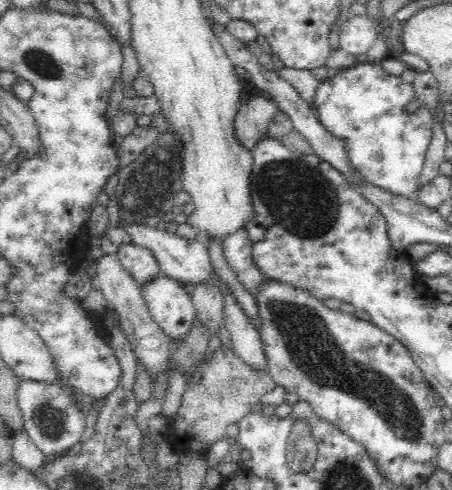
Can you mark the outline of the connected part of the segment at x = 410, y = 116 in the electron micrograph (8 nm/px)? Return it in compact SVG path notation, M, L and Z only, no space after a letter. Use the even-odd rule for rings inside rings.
M379 62L355 63L340 74L320 82L315 91L315 105L320 122L336 139L344 143L352 166L372 184L406 198L416 192L416 180L423 169L425 154L432 140L433 116L425 104L417 104L413 84L388 74Z

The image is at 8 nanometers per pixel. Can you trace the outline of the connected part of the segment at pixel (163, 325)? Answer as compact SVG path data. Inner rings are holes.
M159 273L141 286L141 296L154 322L172 343L180 344L197 316L191 297L183 285Z

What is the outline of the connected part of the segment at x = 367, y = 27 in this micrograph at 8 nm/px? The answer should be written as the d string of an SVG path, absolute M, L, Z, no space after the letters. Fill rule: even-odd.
M351 14L340 26L339 48L353 56L365 54L378 35L374 22L367 16Z

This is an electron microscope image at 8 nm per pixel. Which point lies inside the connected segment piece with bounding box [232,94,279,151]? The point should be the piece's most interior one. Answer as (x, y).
(251, 121)

